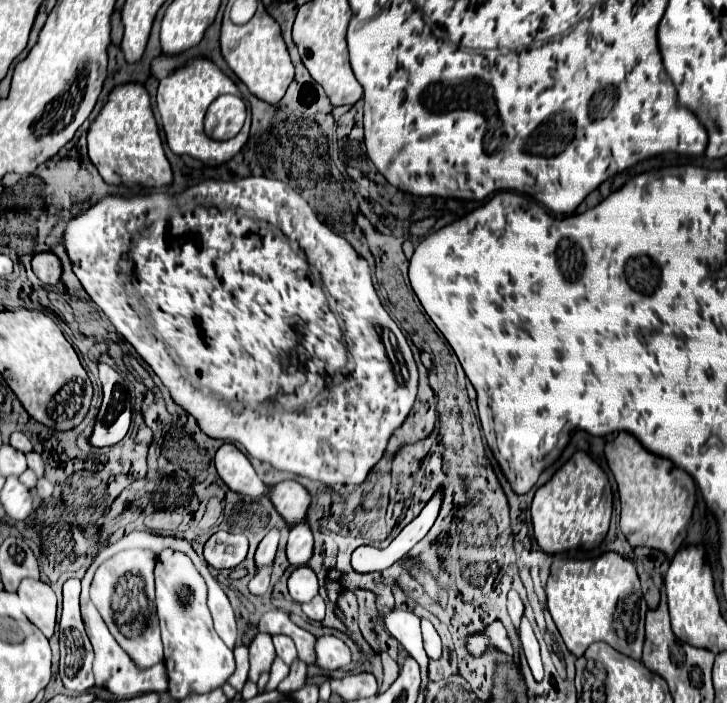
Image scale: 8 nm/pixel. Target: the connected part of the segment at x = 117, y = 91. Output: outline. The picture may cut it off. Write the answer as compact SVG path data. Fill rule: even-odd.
M127 82L115 86L97 118L87 132L89 158L107 184L141 184L147 188L171 184L171 166L165 158L159 130L153 118L149 92L141 82Z

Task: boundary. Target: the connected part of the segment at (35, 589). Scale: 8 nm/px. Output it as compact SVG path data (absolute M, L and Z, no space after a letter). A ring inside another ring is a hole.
M25 578L19 584L17 596L21 600L23 614L47 636L53 636L55 630L55 612L57 612L57 598L49 584L33 578Z

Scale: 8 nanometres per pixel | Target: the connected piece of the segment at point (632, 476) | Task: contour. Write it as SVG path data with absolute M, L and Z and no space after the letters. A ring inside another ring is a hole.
M619 432L613 442L607 442L605 446L605 458L609 462L609 468L617 480L619 486L619 500L621 500L621 532L625 534L627 542L637 548L637 546L647 546L653 550L659 550L665 554L667 560L673 558L673 554L679 550L679 546L685 540L685 528L691 520L693 506L695 506L695 484L693 478L675 466L669 458L657 456L649 452L633 434L629 432Z

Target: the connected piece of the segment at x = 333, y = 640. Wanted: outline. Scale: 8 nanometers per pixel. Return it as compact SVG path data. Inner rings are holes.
M321 636L317 640L315 652L317 652L317 666L327 672L351 664L349 646L337 636Z

